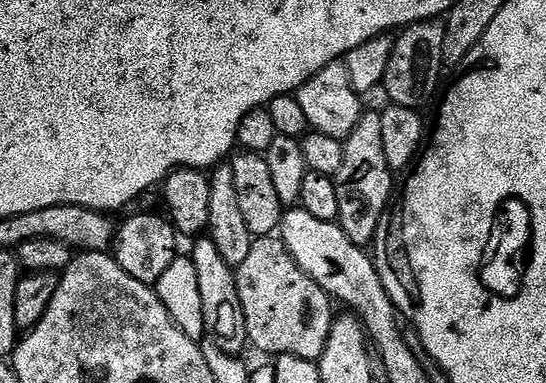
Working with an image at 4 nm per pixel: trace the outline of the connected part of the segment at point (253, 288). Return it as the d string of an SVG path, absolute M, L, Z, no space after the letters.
M278 236L252 240L248 258L236 268L235 282L245 311L248 342L253 349L271 357L297 355L318 362L329 339L333 299L301 271Z

